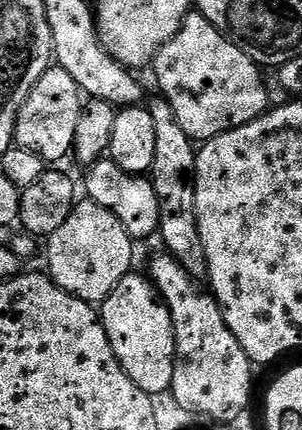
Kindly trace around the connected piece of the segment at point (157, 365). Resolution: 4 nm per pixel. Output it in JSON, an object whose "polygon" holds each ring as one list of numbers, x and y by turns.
{"polygon":[[131,272,100,303,101,323,111,340,111,348,127,376,143,392,167,393,173,389,175,376,175,332,171,312,144,273]]}

